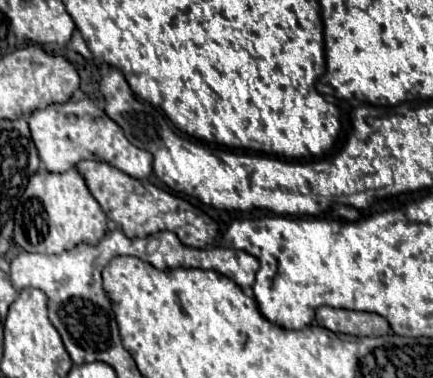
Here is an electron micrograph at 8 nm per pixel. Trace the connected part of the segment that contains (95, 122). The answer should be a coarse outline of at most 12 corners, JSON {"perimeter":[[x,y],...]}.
{"perimeter":[[88,97],[32,111],[46,171],[98,159],[134,179],[152,155]]}

